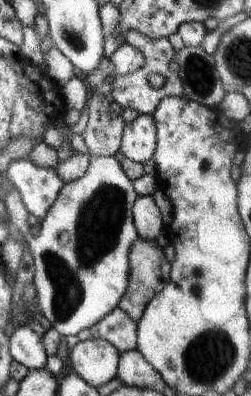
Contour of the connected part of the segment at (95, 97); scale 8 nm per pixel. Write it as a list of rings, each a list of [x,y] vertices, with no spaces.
[[[93,91],[87,103],[89,123],[81,136],[87,149],[97,157],[115,156],[120,151],[125,119],[123,107],[111,97]]]

